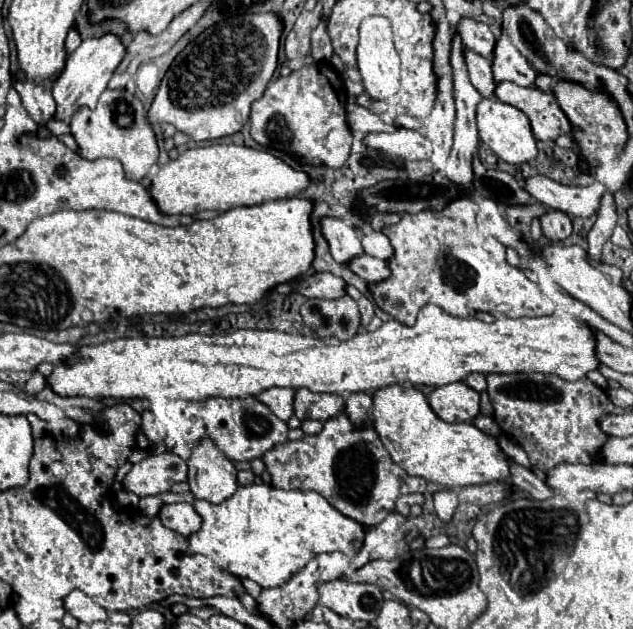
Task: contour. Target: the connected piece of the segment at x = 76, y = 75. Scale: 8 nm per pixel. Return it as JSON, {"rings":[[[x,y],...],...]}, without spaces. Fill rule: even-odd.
{"rings":[[[105,35],[105,37],[101,37],[101,39],[85,39],[85,41],[65,59],[63,69],[59,71],[59,75],[57,75],[55,81],[51,83],[51,93],[53,93],[53,99],[55,99],[55,103],[57,103],[57,109],[55,109],[53,119],[55,119],[55,121],[67,121],[67,119],[71,119],[81,107],[95,109],[99,95],[105,91],[107,81],[111,79],[113,71],[117,69],[119,61],[123,59],[123,53],[125,53],[123,45],[121,45],[119,39],[113,37],[113,35]]]}

